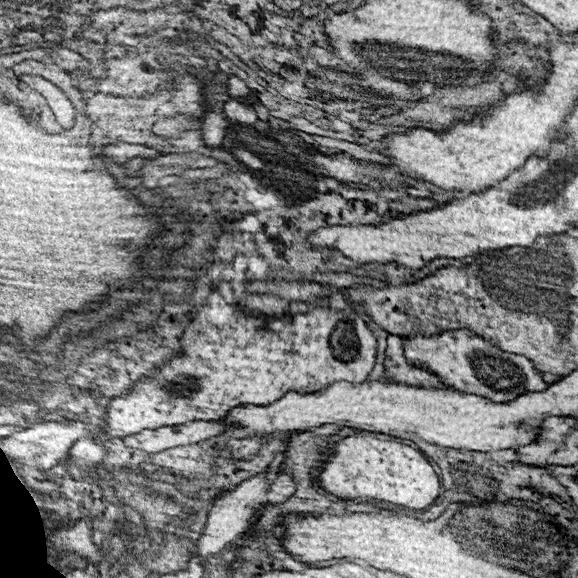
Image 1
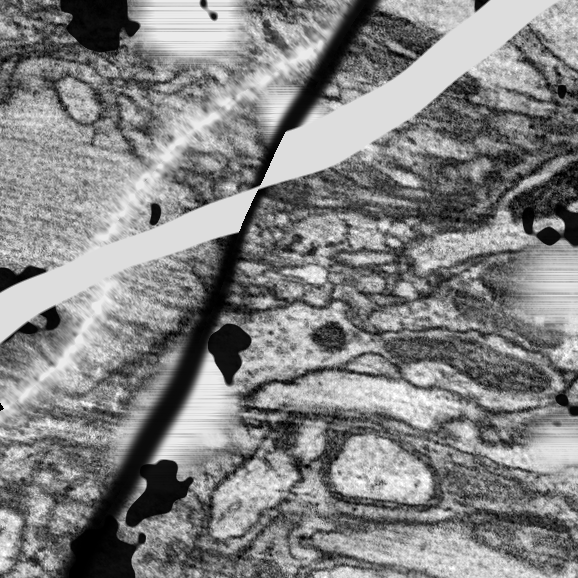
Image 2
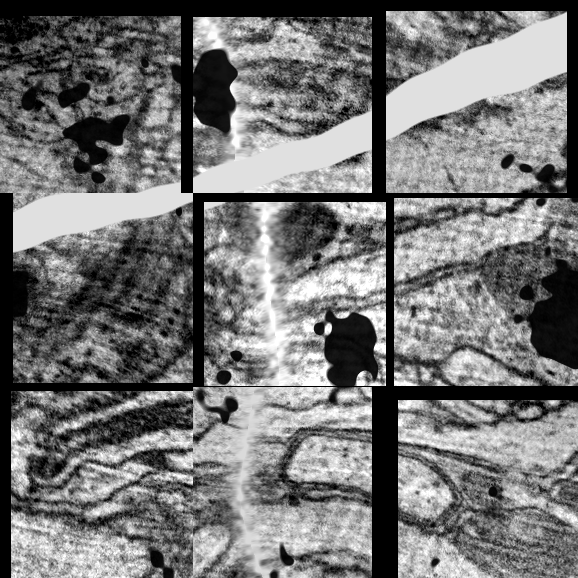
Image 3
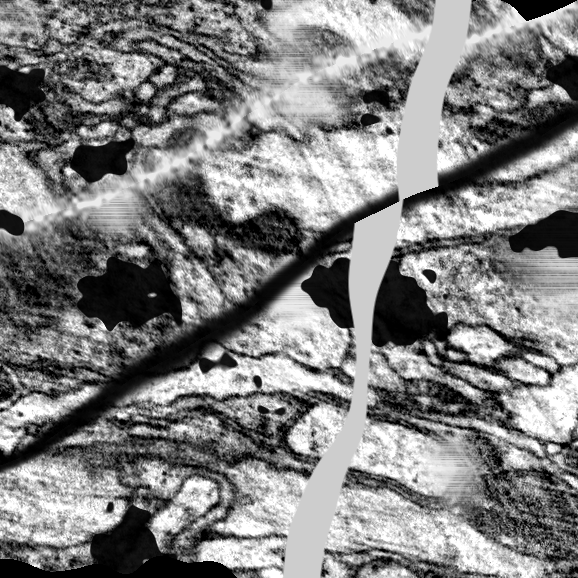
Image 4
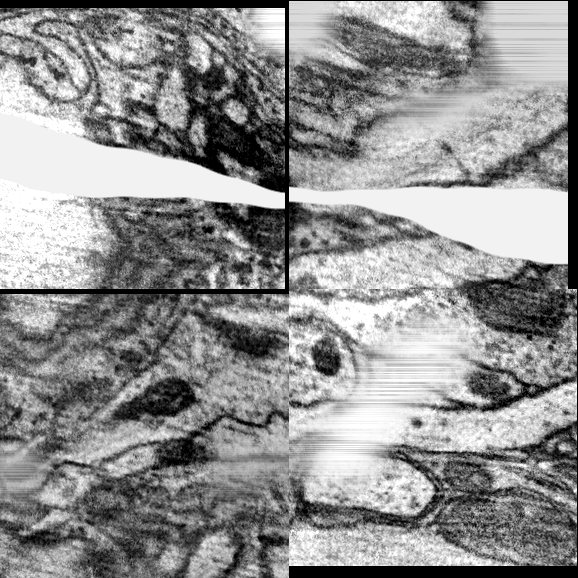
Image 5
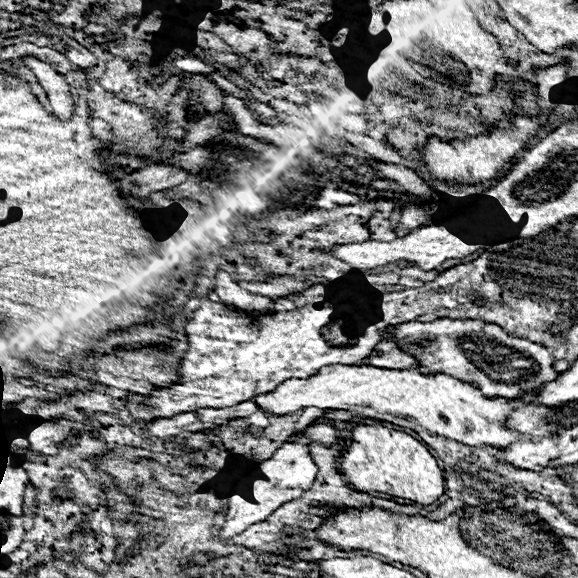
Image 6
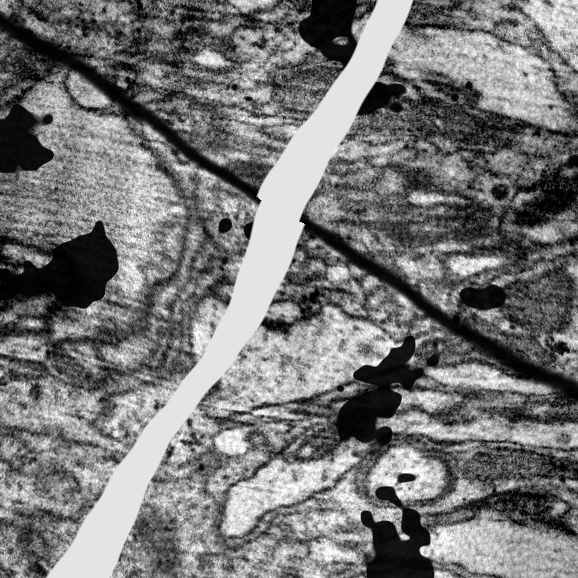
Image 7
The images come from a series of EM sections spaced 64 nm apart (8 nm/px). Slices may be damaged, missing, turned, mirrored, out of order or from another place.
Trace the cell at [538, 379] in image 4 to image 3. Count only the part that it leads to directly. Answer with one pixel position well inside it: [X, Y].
[521, 412]

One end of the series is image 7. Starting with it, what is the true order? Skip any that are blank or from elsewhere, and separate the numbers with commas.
7, 2, 6, 1, 5, 3, 4

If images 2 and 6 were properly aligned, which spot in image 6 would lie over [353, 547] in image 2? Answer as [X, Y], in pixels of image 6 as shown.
[374, 544]

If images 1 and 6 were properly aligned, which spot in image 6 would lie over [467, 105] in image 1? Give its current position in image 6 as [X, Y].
[465, 108]

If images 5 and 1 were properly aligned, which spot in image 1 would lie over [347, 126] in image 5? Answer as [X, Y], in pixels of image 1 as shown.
[359, 129]

